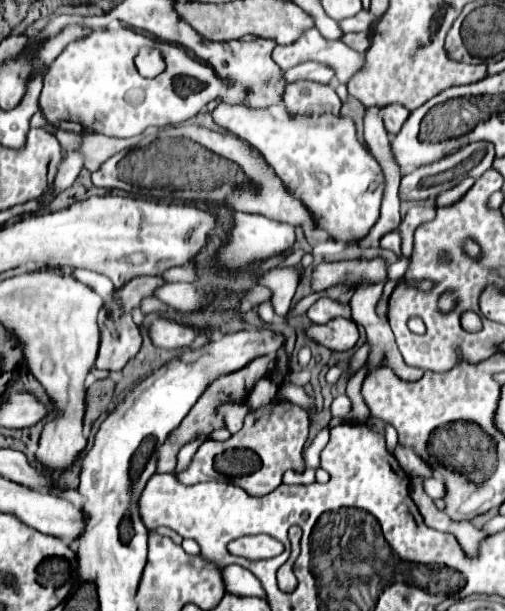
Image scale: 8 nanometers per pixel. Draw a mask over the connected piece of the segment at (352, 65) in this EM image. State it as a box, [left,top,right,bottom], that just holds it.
[273,27,365,83]

